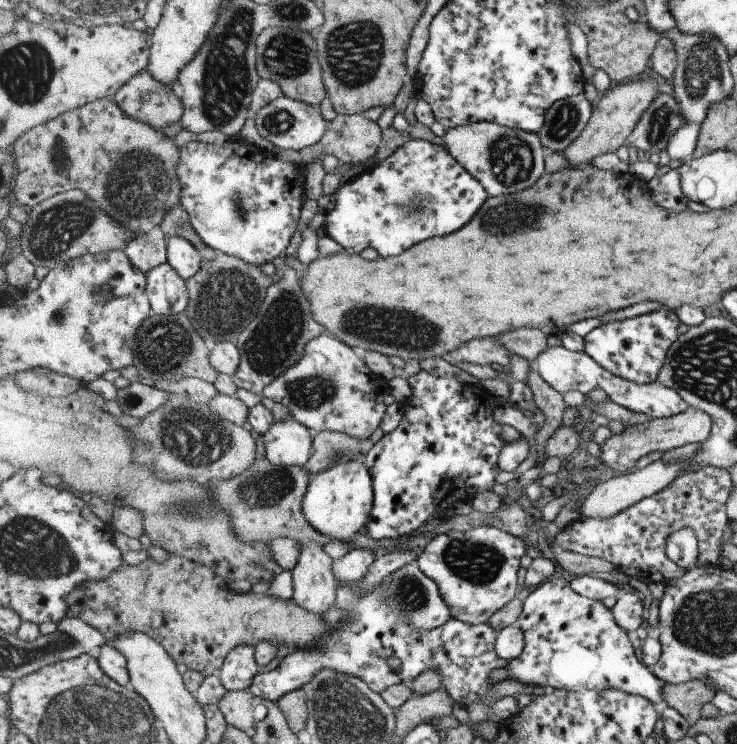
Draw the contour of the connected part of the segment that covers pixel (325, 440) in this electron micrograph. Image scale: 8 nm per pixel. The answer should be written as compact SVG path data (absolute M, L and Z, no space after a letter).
M321 431L313 437L313 452L304 466L311 477L335 465L347 464L352 459L365 459L366 454L361 450L363 442L353 435L341 431Z

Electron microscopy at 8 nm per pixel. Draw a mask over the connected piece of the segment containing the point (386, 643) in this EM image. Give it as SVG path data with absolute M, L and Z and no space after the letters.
M338 583L338 595L333 606L328 608L321 616L326 623L326 633L320 643L312 649L291 649L290 653L269 673L257 673L254 684L250 686L255 696L279 702L286 694L293 693L297 689L305 689L312 684L315 677L323 669L333 669L345 674L362 678L373 690L381 695L392 686L408 683L411 684L419 675L426 670L439 671L443 677L443 684L449 689L456 702L469 708L469 705L477 700L481 694L493 685L489 684L489 676L495 668L506 668L506 661L499 656L496 649L497 631L489 624L472 625L462 620L452 618L442 627L420 631L414 629L405 615L388 605L388 588L381 584L372 591L362 593L359 583Z

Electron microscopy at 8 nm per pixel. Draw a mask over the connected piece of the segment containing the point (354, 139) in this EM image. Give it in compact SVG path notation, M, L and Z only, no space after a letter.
M354 114L350 117L337 115L337 118L329 123L326 136L316 145L310 146L310 148L307 149L301 149L300 151L276 147L271 152L284 161L291 161L297 164L303 163L305 166L311 161L323 159L326 154L334 155L342 160L343 163L364 163L366 160L369 160L369 158L373 158L378 154L383 135L384 130L381 130L381 126L363 114Z

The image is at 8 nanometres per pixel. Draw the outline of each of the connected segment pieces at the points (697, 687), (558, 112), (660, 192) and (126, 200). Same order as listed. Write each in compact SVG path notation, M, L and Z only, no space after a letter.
M689 681L688 683L664 686L665 706L677 709L691 724L697 724L701 718L703 704L711 702L716 690L703 681Z
M584 95L569 97L555 102L546 112L546 120L543 128L538 132L542 143L553 152L564 153L581 136L587 128L591 117L594 114L594 107Z
M665 169L649 181L649 189L655 202L667 210L685 212L689 199L682 189L681 173L678 169Z
M113 98L99 99L98 101L86 104L84 107L75 111L62 114L62 116L63 118L57 117L55 122L51 121L49 124L45 124L45 126L36 126L35 128L32 128L29 132L22 134L22 136L18 138L17 142L13 144L12 151L16 156L18 164L18 174L16 176L12 196L13 201L30 210L36 207L40 202L43 202L46 198L49 198L49 196L73 189L81 189L84 190L92 199L95 199L107 214L110 214L114 219L117 219L122 225L129 227L136 236L139 234L152 234L158 232L165 218L166 212L172 206L178 205L182 202L182 185L178 175L181 147L176 145L173 138L165 136L161 131L157 132L157 129L151 125L142 123L141 121L131 118L130 115L126 115L123 110L119 108L119 105L113 100Z

